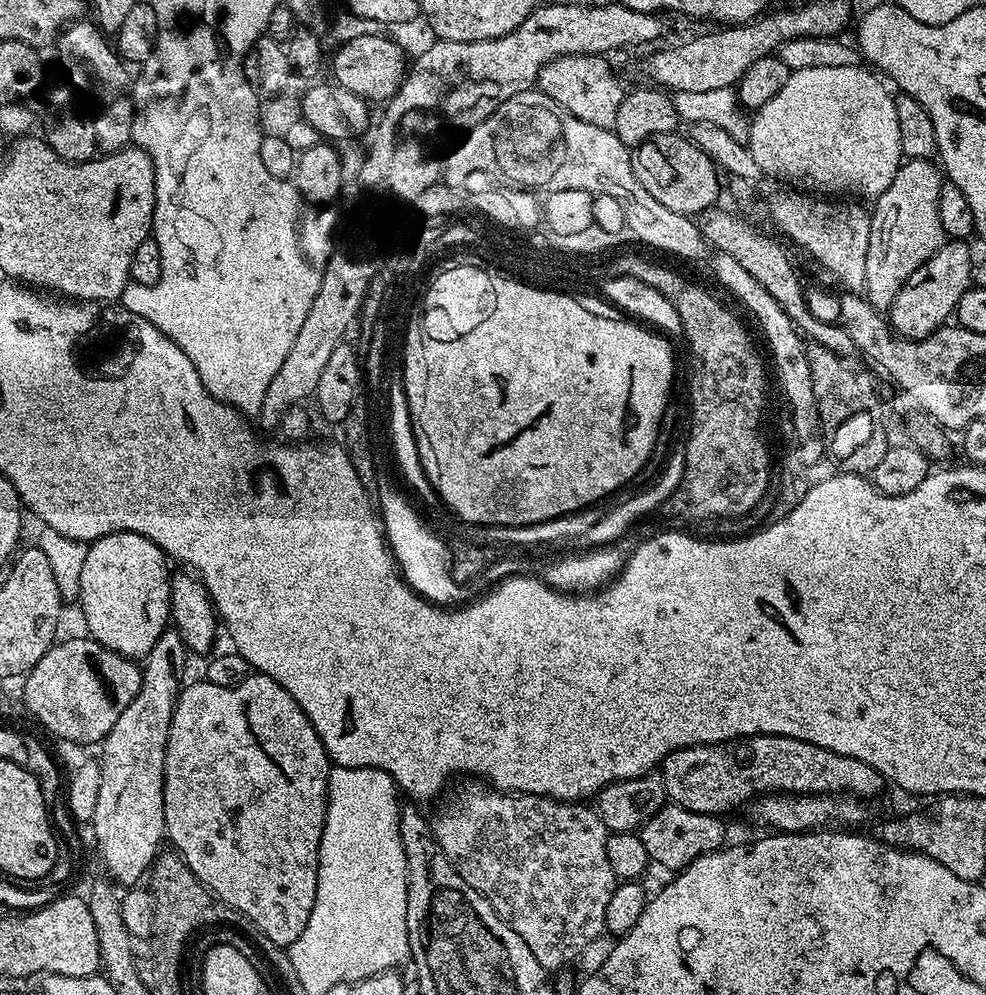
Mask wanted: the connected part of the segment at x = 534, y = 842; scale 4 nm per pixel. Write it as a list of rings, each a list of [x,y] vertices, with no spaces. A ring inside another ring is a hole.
[[[488,790],[488,793],[484,796],[484,805],[481,806],[480,812],[484,817],[472,828],[471,802],[468,800],[458,801],[456,813],[453,816],[440,816],[437,820],[434,820],[434,839],[436,843],[440,845],[440,848],[446,854],[446,858],[454,866],[456,873],[471,888],[478,890],[478,894],[482,894],[482,898],[486,898],[486,902],[490,902],[493,910],[508,923],[510,930],[514,930],[514,934],[518,934],[518,938],[522,938],[522,942],[526,942],[526,946],[530,946],[530,954],[534,954],[534,958],[538,958],[538,962],[543,968],[549,970],[563,969],[583,948],[590,947],[600,935],[605,935],[606,932],[604,926],[606,905],[609,904],[610,894],[614,894],[618,883],[614,870],[610,870],[610,858],[606,858],[606,842],[610,835],[608,827],[602,822],[600,813],[596,811],[595,807],[589,806],[587,803],[552,800],[548,796],[532,796],[528,792],[517,794]]]

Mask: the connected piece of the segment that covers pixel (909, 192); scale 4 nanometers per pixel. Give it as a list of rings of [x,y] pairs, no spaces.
[[[909,160],[901,163],[894,174],[894,182],[886,186],[881,196],[875,197],[876,209],[871,209],[872,225],[870,226],[870,250],[866,250],[866,282],[863,295],[867,296],[873,307],[879,310],[891,309],[898,290],[945,243],[942,230],[942,218],[938,218],[938,194],[942,183],[942,172],[932,160]]]

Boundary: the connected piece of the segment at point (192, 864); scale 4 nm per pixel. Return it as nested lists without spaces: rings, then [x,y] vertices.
[[[249,674],[245,676],[240,685],[233,688],[223,688],[222,686],[201,682],[201,684],[185,683],[180,689],[180,695],[176,698],[176,709],[172,715],[172,725],[168,735],[168,753],[164,759],[164,830],[167,839],[172,839],[171,846],[178,853],[181,860],[188,865],[188,869],[195,874],[197,881],[203,884],[222,903],[229,904],[234,910],[238,910],[246,918],[252,920],[252,928],[261,932],[264,940],[269,940],[281,946],[290,946],[306,930],[306,922],[310,922],[310,910],[314,910],[314,898],[316,897],[316,887],[318,886],[318,853],[320,853],[320,843],[324,833],[324,823],[326,822],[326,810],[328,809],[328,773],[330,771],[330,761],[310,718],[298,706],[298,702],[292,697],[284,687],[278,682],[274,682],[269,676],[259,674]]]

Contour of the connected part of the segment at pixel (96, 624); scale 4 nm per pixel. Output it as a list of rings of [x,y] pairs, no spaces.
[[[111,532],[88,544],[86,562],[82,565],[82,582],[78,607],[84,611],[87,635],[119,656],[143,658],[150,654],[150,646],[158,642],[164,629],[169,627],[170,567],[164,551],[150,538],[133,532]]]

